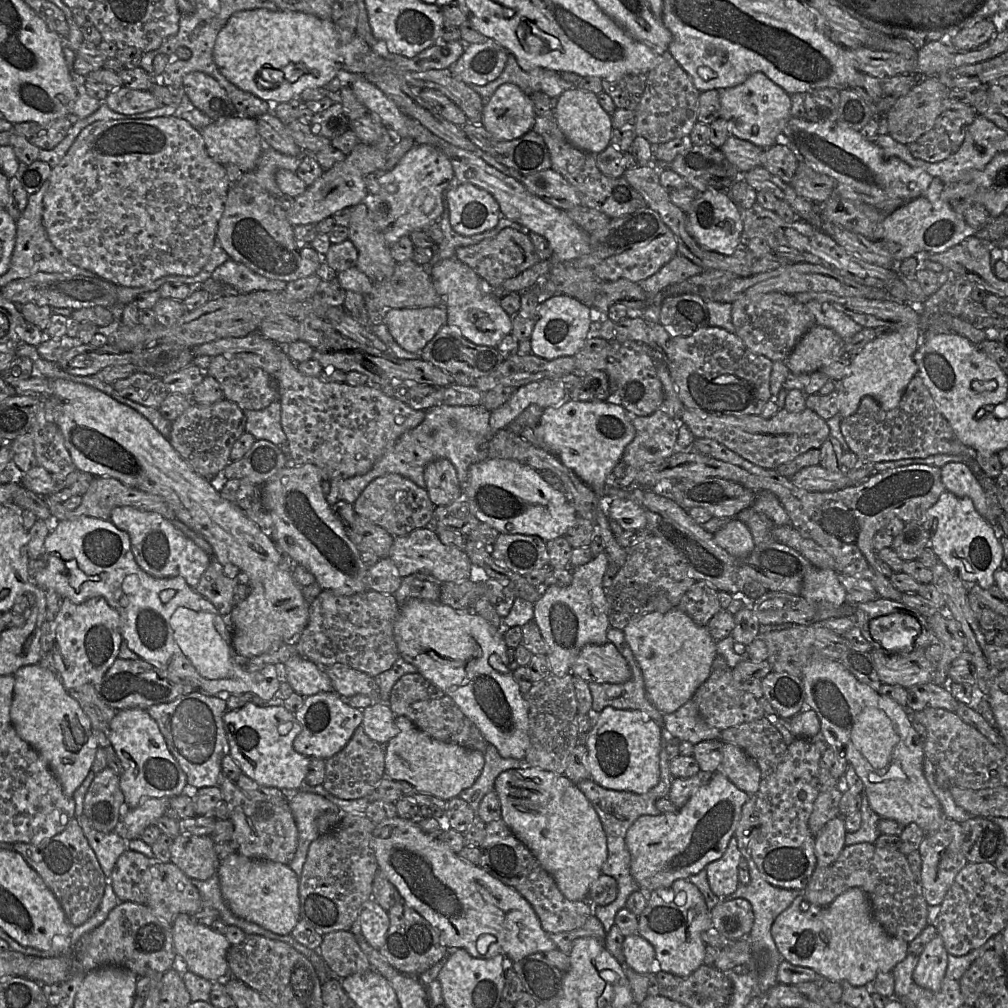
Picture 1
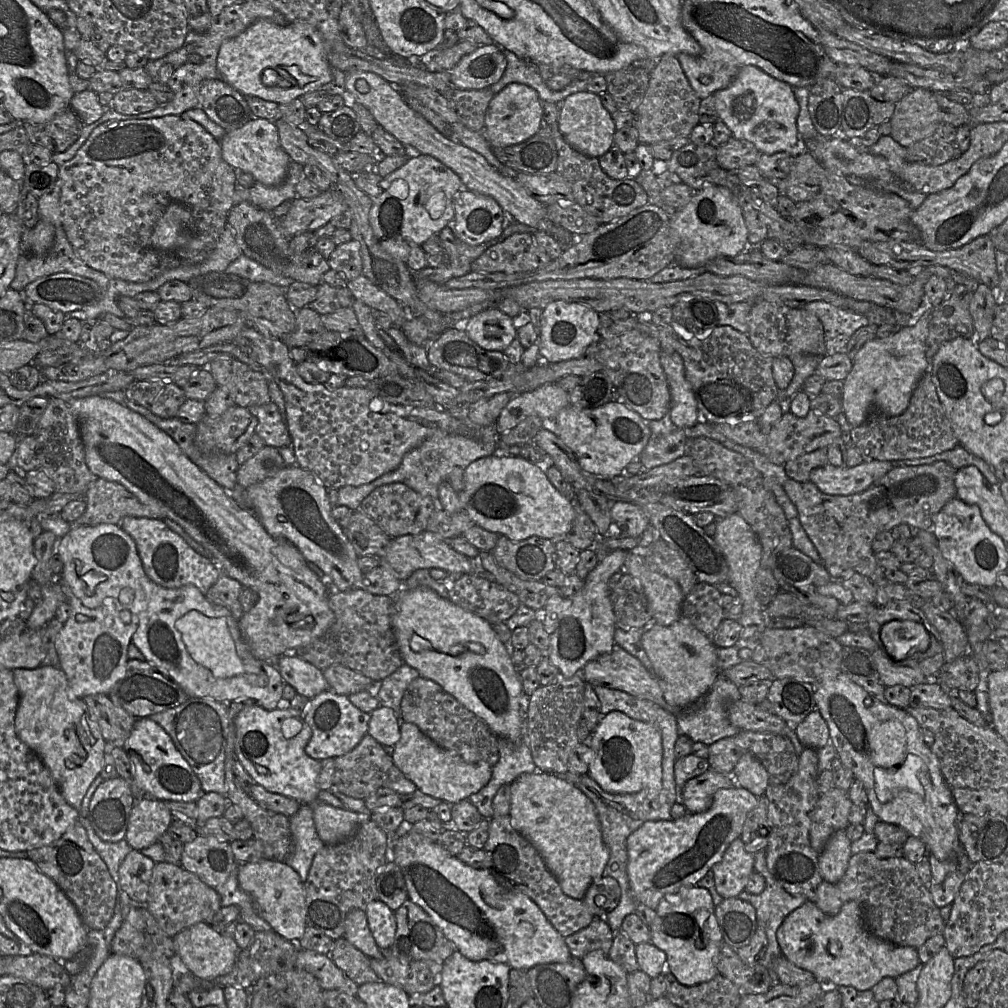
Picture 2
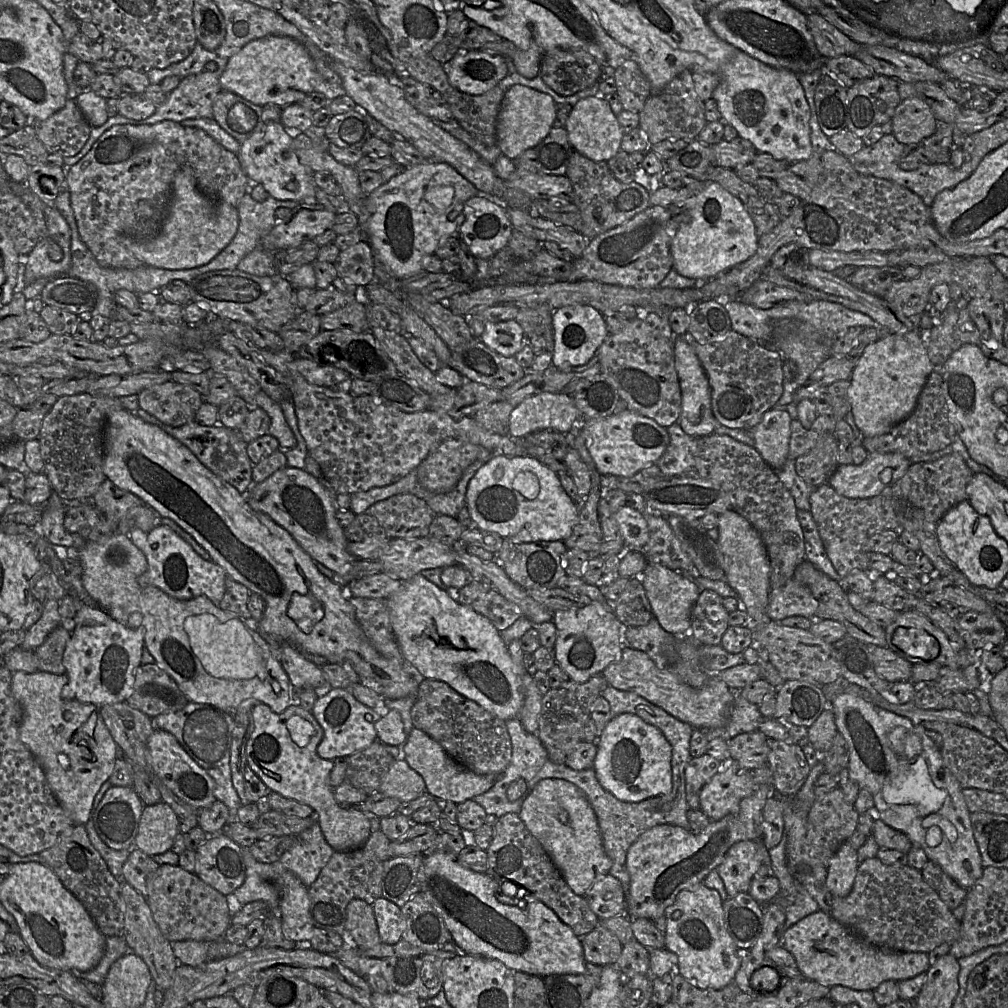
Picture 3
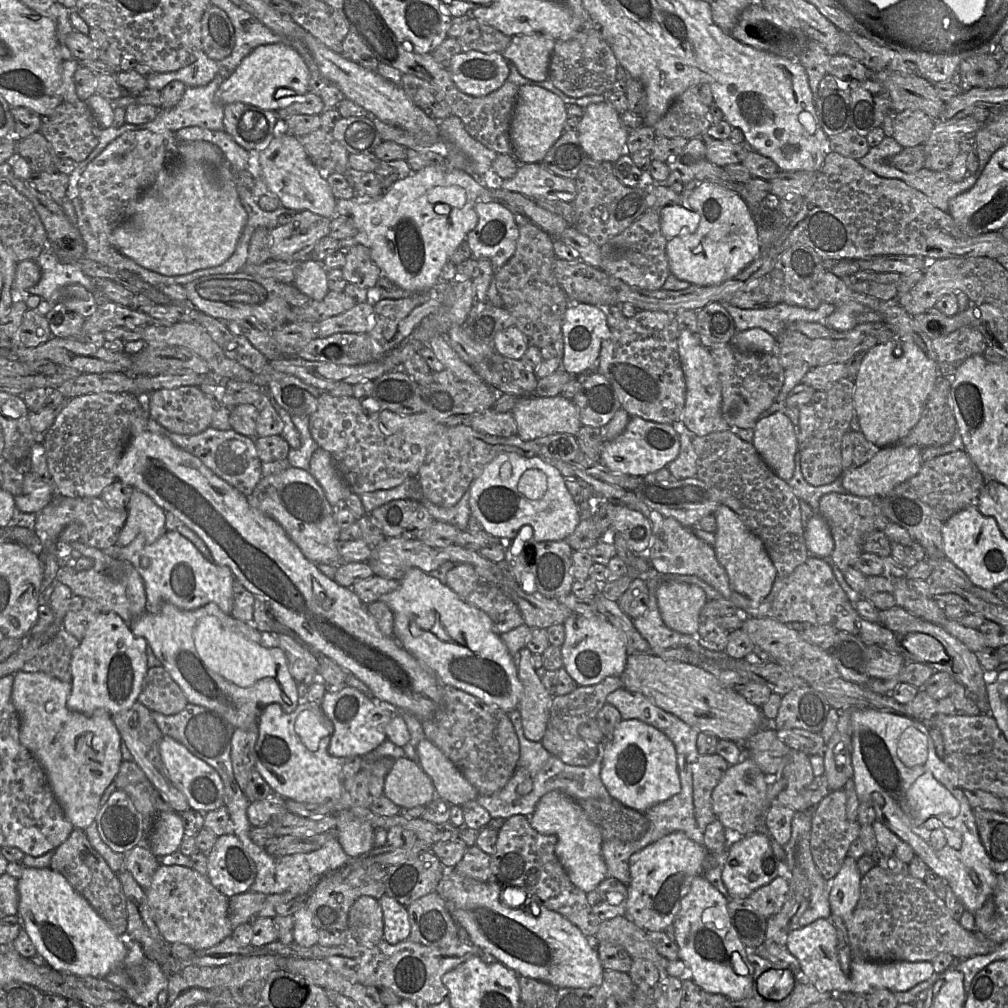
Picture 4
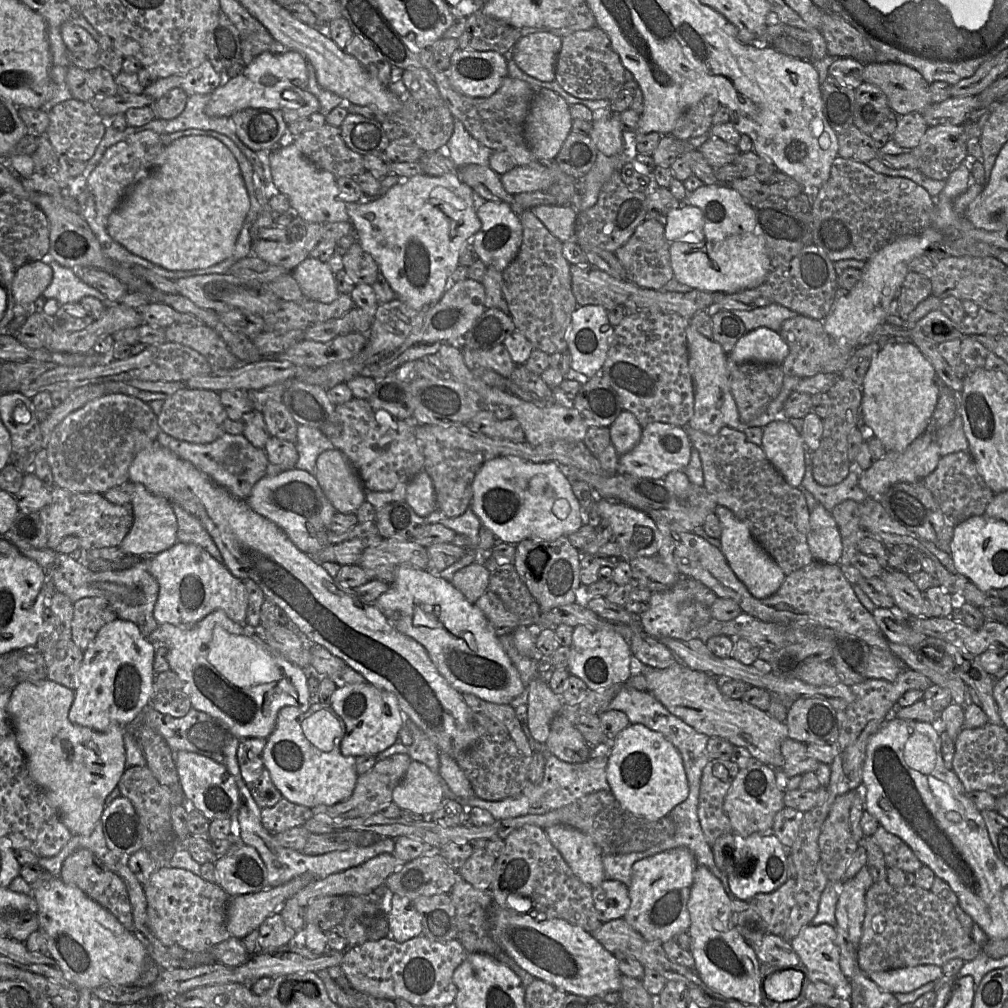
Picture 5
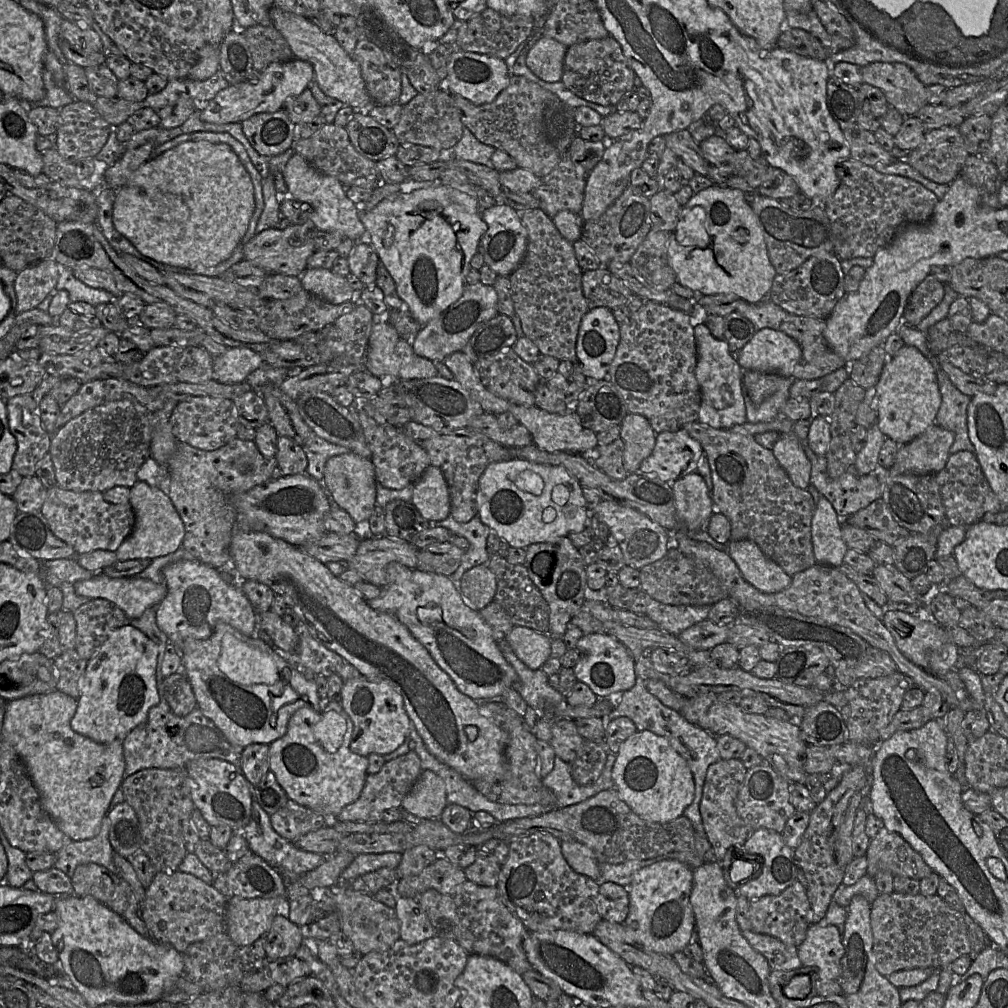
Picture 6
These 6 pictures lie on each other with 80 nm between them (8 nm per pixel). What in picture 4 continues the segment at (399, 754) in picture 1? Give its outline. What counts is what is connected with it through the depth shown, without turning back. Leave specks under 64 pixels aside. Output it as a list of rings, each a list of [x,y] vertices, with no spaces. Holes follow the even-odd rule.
[[[427,738],[417,746],[417,762],[431,778],[436,795],[452,805],[461,806],[479,796],[461,771]]]

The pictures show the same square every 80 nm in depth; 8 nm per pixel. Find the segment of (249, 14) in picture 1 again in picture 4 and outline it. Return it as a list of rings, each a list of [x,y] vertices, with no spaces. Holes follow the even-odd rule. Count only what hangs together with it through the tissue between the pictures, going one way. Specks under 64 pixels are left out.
[[[267,44],[256,47],[237,68],[221,83],[215,93],[215,102],[221,106],[241,102],[263,110],[277,111],[300,101],[309,91],[309,69],[299,52],[285,44]],[[279,89],[294,91],[294,95],[276,97]]]

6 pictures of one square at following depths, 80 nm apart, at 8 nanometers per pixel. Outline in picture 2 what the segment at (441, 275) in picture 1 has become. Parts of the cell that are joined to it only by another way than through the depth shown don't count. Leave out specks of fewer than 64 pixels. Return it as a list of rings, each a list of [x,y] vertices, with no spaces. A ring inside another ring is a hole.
[[[491,307],[465,320],[460,328],[480,347],[503,352],[517,338],[518,327],[518,319]]]

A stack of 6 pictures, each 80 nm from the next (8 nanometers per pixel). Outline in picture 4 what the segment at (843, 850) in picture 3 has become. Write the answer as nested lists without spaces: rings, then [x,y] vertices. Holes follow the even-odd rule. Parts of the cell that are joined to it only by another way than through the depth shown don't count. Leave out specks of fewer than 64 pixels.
[[[847,856],[838,874],[829,881],[831,912],[839,916],[844,923],[851,918],[860,898],[861,877],[857,860]]]

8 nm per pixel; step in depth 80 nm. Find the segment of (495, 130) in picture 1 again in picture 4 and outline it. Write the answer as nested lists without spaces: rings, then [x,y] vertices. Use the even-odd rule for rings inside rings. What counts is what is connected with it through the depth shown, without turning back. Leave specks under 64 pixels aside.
[[[520,86],[511,118],[510,139],[519,164],[541,163],[563,133],[567,105],[556,94],[538,86]]]

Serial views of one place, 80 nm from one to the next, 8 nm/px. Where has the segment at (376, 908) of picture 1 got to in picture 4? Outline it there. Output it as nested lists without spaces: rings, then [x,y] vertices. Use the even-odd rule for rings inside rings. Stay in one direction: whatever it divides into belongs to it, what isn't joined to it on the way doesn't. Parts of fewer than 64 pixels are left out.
[[[386,894],[378,901],[383,914],[383,940],[397,944],[408,939],[411,926],[407,907]]]

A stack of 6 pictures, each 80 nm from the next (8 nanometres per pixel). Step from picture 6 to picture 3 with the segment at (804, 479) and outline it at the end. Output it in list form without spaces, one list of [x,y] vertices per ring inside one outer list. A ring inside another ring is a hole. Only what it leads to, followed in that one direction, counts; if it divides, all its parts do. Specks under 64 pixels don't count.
[[[772,408],[751,429],[754,447],[775,471],[780,470],[788,459],[791,421],[785,409]]]

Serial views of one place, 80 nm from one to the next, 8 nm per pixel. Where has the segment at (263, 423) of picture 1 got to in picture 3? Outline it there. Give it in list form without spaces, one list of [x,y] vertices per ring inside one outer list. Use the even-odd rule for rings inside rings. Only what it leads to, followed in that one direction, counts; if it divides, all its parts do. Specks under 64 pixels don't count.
[[[263,390],[249,404],[251,408],[261,408],[270,417],[270,427],[268,434],[275,437],[280,446],[280,450],[286,451],[296,445],[295,436],[290,429],[279,403],[273,401]]]

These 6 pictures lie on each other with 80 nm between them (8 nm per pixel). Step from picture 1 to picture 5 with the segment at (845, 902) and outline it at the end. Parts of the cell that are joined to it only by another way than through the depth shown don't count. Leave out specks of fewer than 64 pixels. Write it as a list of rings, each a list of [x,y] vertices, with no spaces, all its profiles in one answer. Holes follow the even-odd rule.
[[[829,924],[807,925],[789,941],[801,962],[801,967],[806,971],[808,981],[824,982],[835,988],[837,997],[850,999],[850,982],[840,968],[840,951],[835,927]],[[933,964],[866,973],[881,989],[892,994],[911,992],[942,977],[941,967]]]

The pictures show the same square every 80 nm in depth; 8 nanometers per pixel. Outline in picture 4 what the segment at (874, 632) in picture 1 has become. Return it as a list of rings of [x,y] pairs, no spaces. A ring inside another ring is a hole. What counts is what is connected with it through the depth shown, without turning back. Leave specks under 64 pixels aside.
[[[911,633],[903,641],[901,654],[907,662],[926,664],[945,659],[943,646],[930,635]]]

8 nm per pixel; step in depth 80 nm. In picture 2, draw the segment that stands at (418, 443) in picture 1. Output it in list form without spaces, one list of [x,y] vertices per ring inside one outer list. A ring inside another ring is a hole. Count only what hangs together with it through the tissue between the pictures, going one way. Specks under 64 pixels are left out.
[[[495,425],[475,428],[480,431],[479,437],[450,434],[444,431],[436,432],[418,447],[409,451],[394,471],[384,474],[365,485],[339,488],[337,490],[337,504],[346,506],[352,511],[357,511],[360,508],[361,502],[373,490],[379,486],[391,483],[403,483],[415,492],[429,497],[433,501],[437,501],[438,487],[443,481],[447,481],[456,492],[461,493],[464,489],[466,468],[480,458],[498,453],[500,434],[496,431]]]

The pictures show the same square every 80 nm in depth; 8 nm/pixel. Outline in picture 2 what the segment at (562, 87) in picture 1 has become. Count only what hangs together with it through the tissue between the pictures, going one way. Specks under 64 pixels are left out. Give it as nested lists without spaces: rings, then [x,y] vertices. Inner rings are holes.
[[[505,51],[506,69],[498,82],[491,85],[489,89],[497,94],[511,83],[520,83],[533,88],[541,101],[562,103],[569,95],[586,90],[588,81],[574,80],[564,89],[554,91],[543,81],[538,64],[520,59],[513,52]]]

